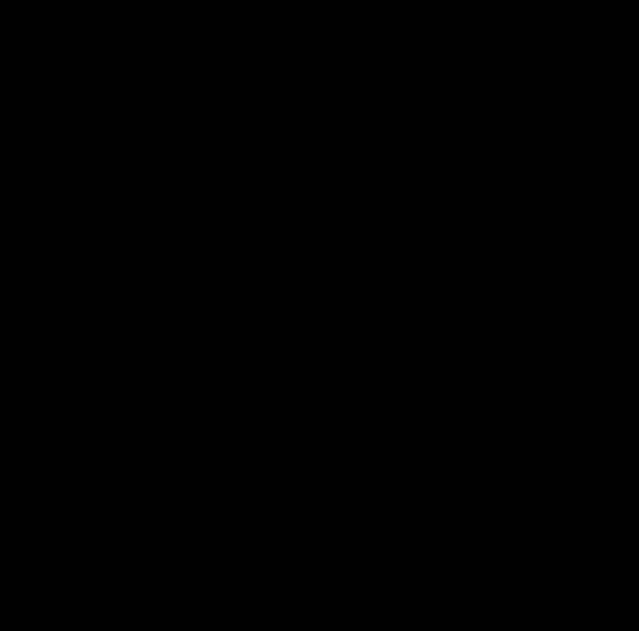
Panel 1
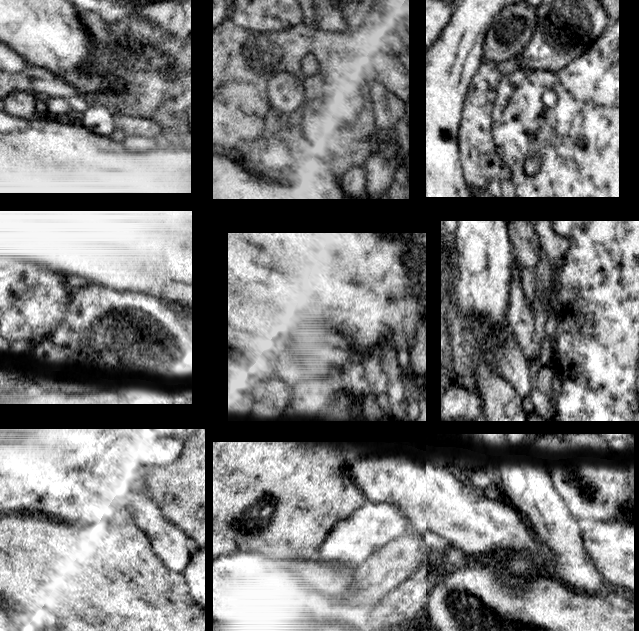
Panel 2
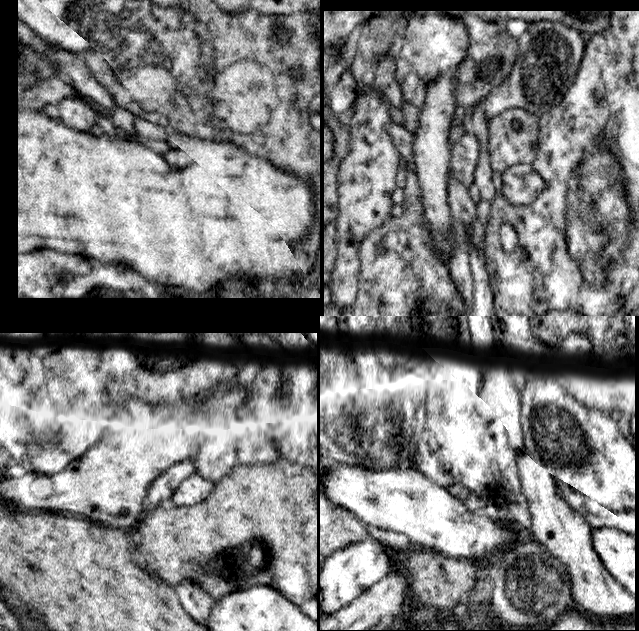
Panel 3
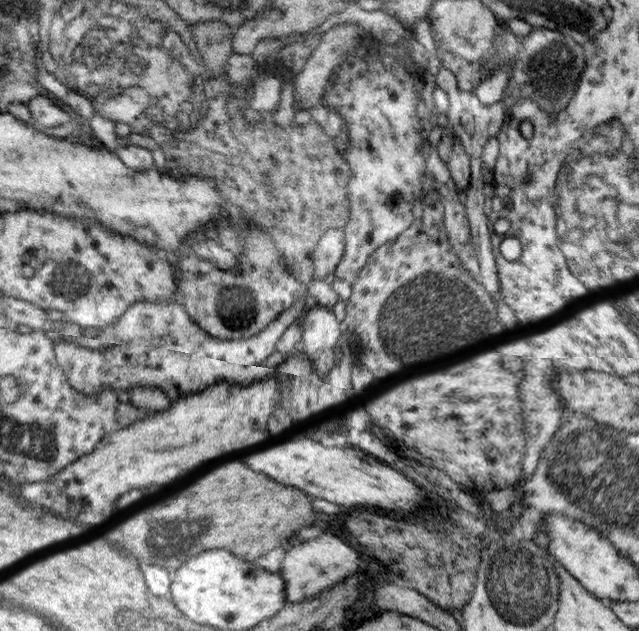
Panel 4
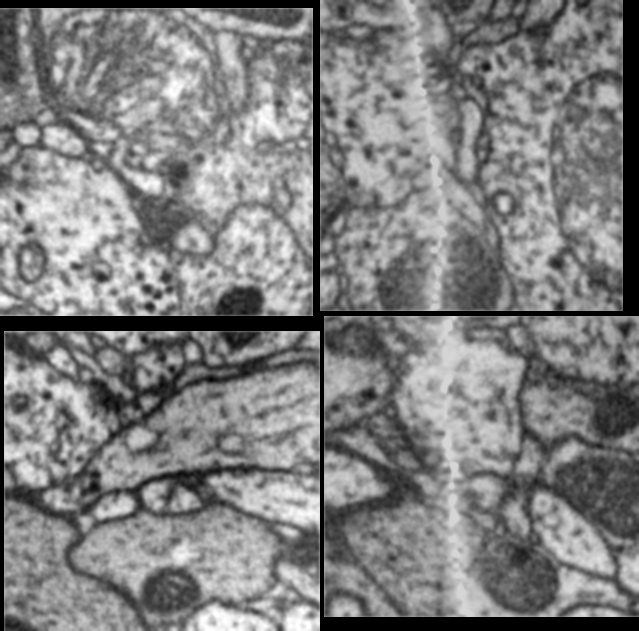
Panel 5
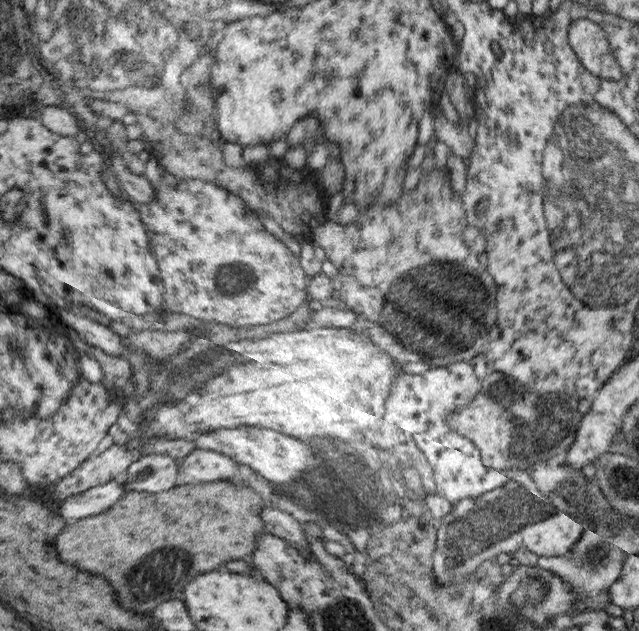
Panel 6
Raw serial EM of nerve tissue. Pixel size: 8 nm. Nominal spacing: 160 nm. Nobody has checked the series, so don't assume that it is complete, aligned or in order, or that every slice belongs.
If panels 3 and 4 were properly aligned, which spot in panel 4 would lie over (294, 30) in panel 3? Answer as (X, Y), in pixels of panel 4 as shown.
(281, 52)

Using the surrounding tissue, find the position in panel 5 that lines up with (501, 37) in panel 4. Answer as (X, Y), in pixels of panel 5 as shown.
(496, 5)

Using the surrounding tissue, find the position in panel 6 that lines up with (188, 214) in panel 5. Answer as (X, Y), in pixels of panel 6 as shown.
(164, 190)

